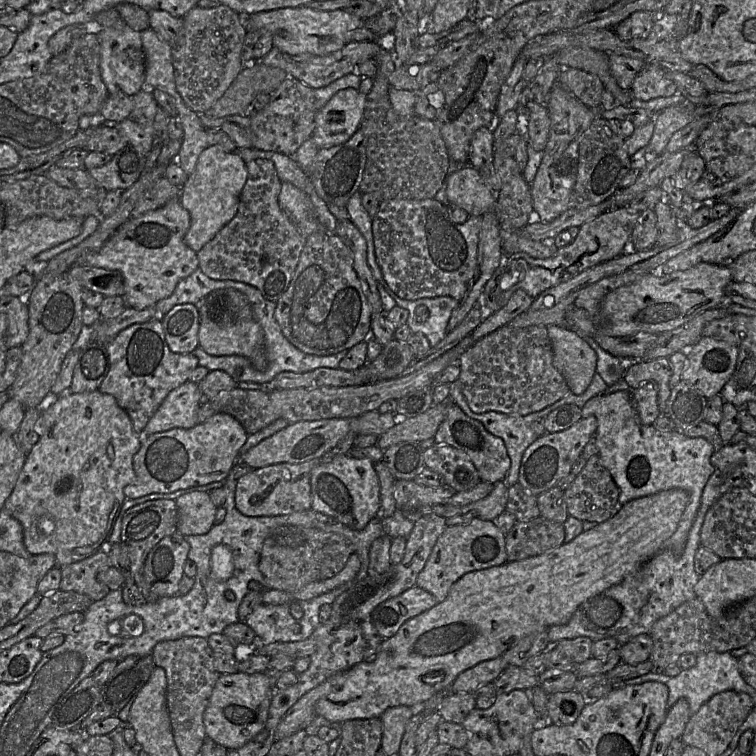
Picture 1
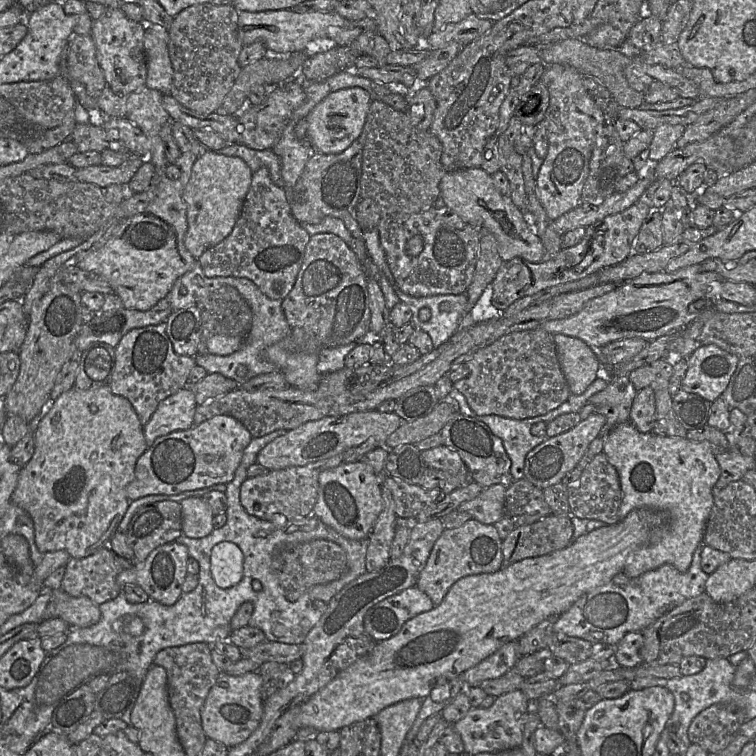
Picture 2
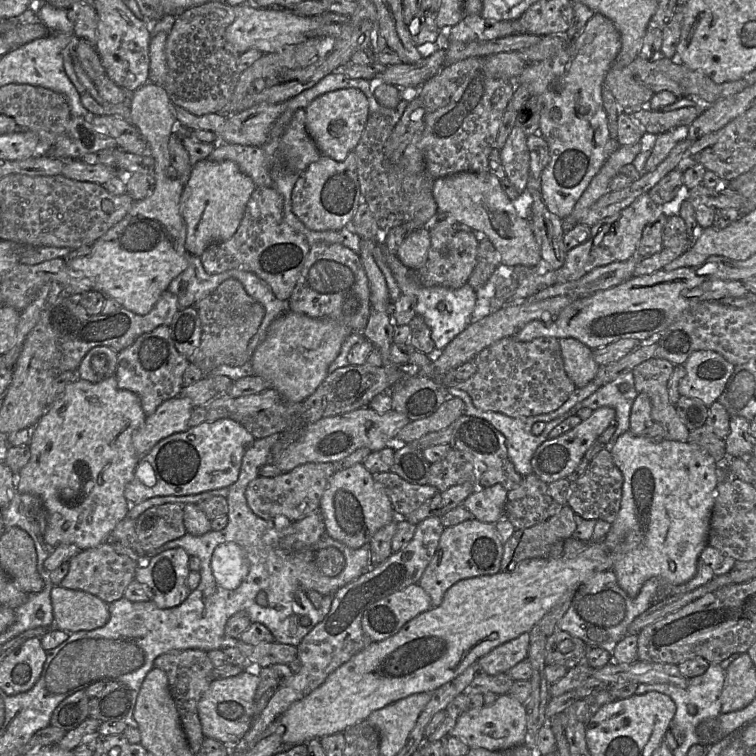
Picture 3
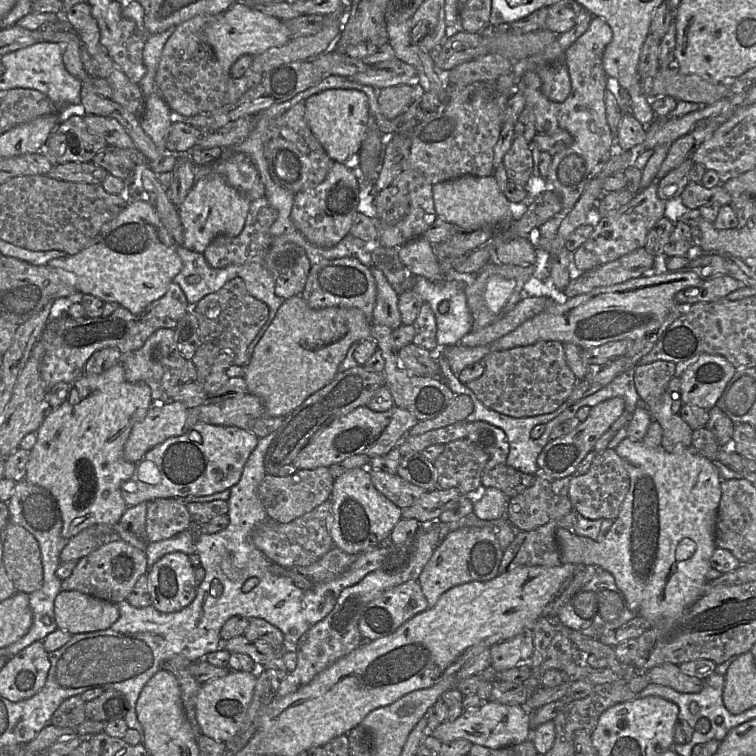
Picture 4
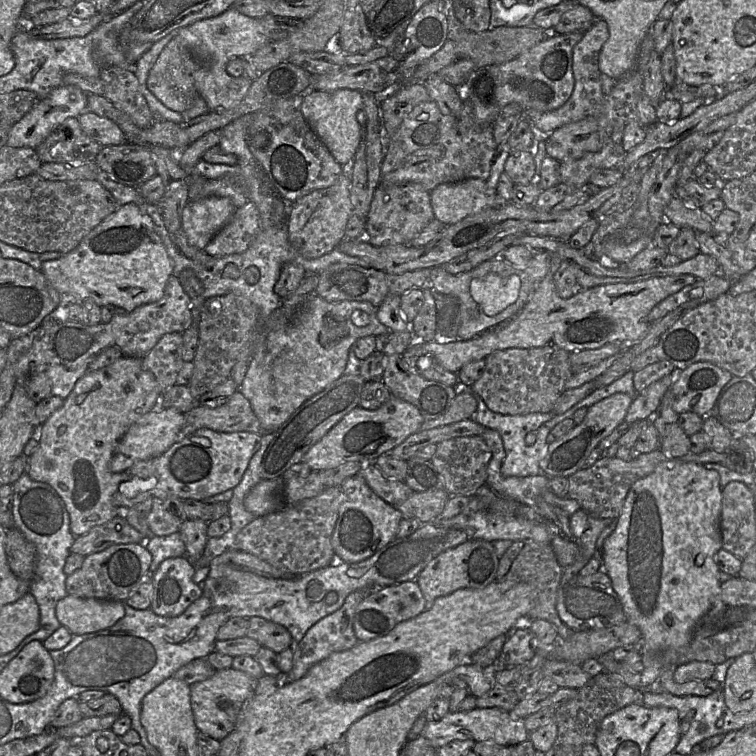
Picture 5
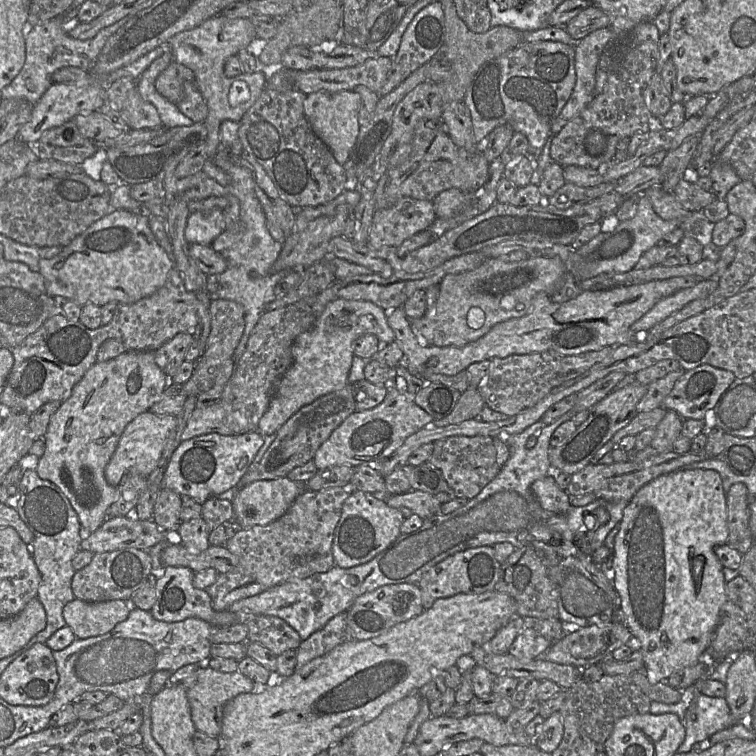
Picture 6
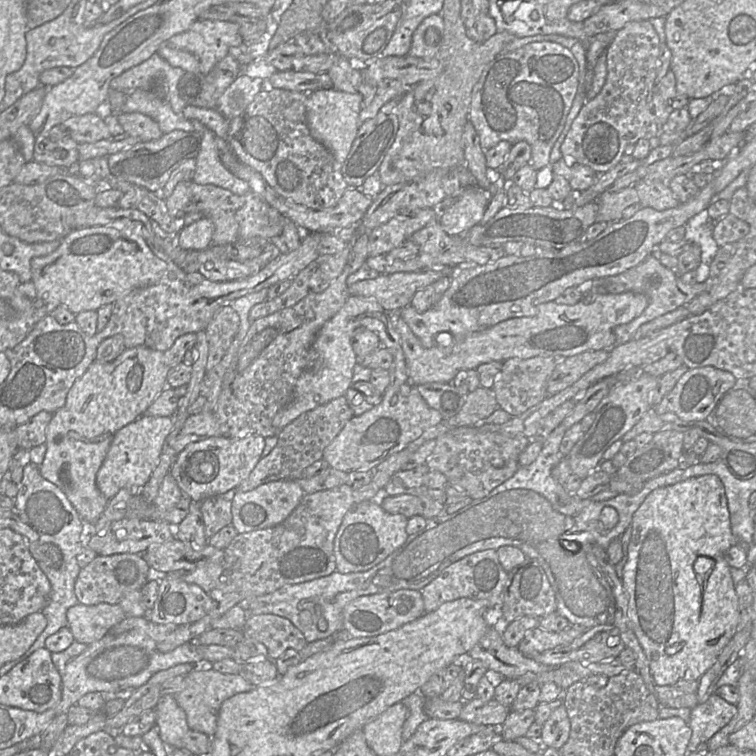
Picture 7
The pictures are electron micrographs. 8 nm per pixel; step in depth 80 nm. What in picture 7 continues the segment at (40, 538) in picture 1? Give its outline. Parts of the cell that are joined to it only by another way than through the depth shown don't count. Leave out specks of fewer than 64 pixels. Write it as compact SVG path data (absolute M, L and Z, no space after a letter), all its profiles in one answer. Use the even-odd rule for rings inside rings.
M144 346L128 348L110 362L94 360L84 374L75 380L66 396L66 402L58 409L46 429L46 453L38 467L40 475L56 485L76 509L87 529L94 525L105 510L108 501L97 489L96 474L100 469L115 433L134 422L167 386L170 368L163 361L163 352Z

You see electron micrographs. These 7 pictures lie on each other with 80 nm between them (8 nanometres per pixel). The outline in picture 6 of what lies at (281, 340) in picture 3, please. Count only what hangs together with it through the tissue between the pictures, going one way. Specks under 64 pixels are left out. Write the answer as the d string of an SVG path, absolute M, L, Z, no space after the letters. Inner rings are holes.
M337 298L328 303L313 326L301 333L292 345L292 364L277 382L268 409L260 418L257 431L262 435L277 430L302 407L348 383L353 342L364 334L374 334L384 344L395 341L387 323L386 311L370 301Z

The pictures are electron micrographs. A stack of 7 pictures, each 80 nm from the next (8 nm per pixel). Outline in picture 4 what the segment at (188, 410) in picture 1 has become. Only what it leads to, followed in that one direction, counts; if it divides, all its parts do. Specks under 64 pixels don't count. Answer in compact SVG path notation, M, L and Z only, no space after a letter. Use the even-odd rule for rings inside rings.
M178 401L152 405L145 418L133 426L124 446L124 458L136 463L166 439L183 435L187 416L188 409Z

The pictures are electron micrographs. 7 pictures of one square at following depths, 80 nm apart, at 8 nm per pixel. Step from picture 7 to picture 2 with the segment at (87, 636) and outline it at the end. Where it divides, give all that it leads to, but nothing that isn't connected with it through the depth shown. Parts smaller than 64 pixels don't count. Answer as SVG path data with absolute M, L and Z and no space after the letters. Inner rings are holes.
M61 588L50 592L57 618L64 620L70 628L87 628L99 622L99 605L89 598L70 596Z

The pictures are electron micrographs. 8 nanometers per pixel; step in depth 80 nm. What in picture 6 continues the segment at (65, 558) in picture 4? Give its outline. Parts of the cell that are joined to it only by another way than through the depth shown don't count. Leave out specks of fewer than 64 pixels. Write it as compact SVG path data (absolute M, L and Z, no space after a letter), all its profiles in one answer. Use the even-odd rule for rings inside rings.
M133 516L106 519L92 533L86 533L80 548L94 554L111 552L124 548L148 551L166 539L166 532L152 519L138 520Z

